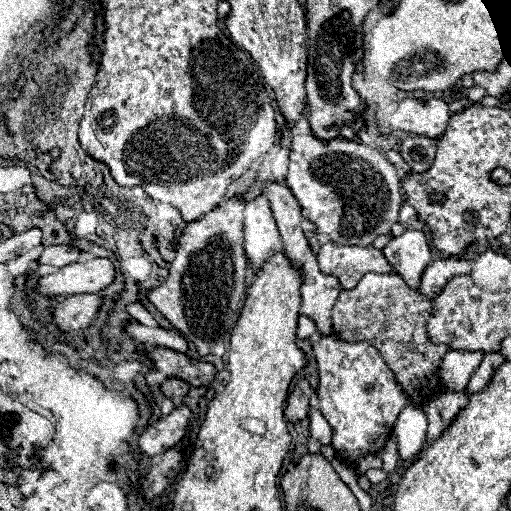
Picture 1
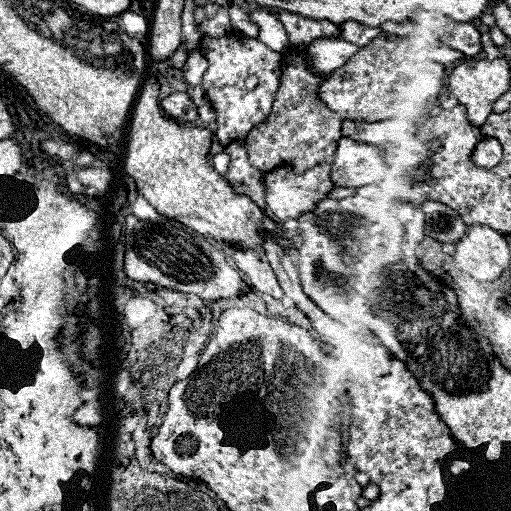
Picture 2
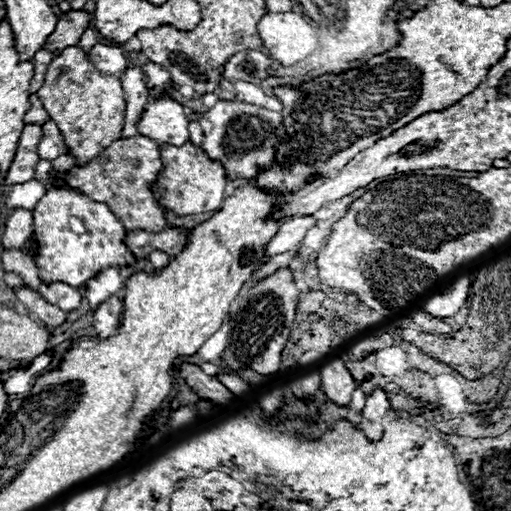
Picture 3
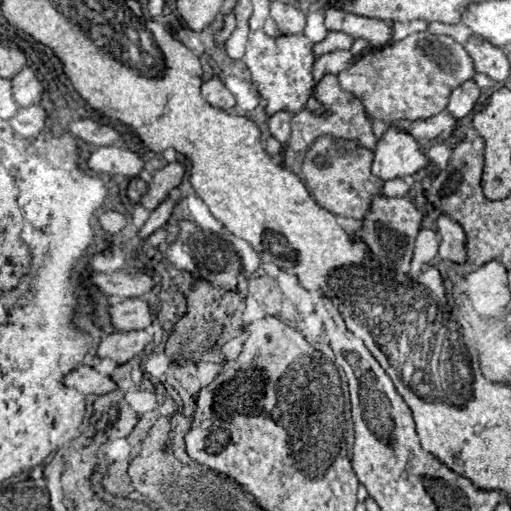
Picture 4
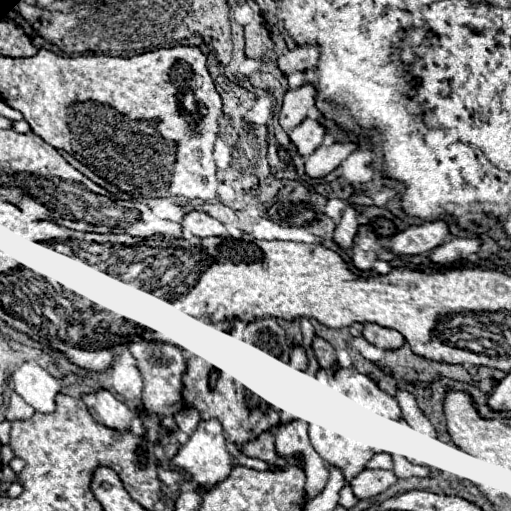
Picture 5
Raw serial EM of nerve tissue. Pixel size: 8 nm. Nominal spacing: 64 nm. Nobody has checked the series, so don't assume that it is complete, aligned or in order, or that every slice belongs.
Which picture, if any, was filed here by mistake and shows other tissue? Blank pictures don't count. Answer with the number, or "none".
none

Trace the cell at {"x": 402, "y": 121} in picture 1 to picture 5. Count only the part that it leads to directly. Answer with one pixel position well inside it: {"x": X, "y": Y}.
{"x": 36, "y": 386}

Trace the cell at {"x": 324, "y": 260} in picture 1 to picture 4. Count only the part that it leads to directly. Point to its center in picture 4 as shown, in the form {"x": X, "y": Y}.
{"x": 337, "y": 171}

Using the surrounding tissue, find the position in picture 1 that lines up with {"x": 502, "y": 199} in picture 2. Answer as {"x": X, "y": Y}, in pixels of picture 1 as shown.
{"x": 480, "y": 138}

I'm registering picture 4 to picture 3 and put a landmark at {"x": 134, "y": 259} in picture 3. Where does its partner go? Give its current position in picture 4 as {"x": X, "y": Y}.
{"x": 265, "y": 127}

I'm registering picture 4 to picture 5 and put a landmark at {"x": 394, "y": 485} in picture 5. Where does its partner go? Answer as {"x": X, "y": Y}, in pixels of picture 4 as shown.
{"x": 280, "y": 1}

